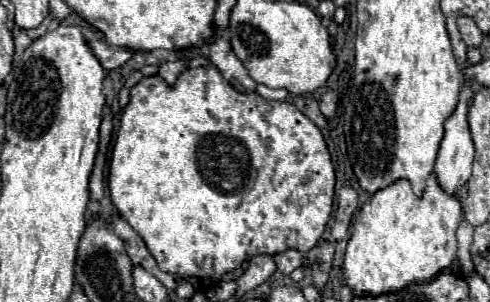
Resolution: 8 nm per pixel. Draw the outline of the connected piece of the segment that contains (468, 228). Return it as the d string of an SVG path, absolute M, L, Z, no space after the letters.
M462 221L458 231L456 231L456 239L458 239L458 259L462 265L462 273L464 275L472 275L474 265L472 265L472 257L470 257L470 243L472 243L472 231L474 227L468 221Z

